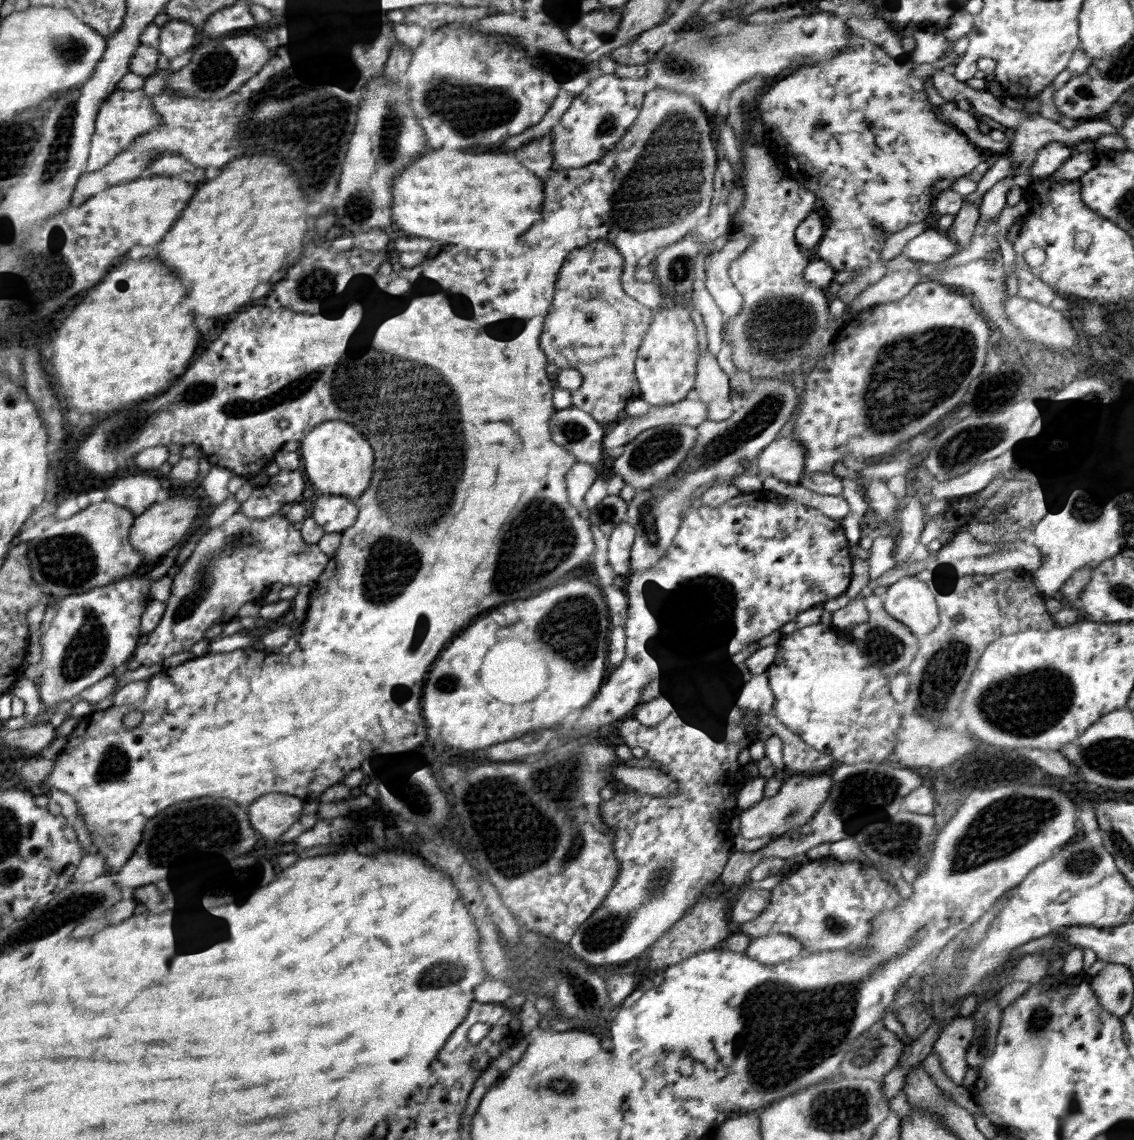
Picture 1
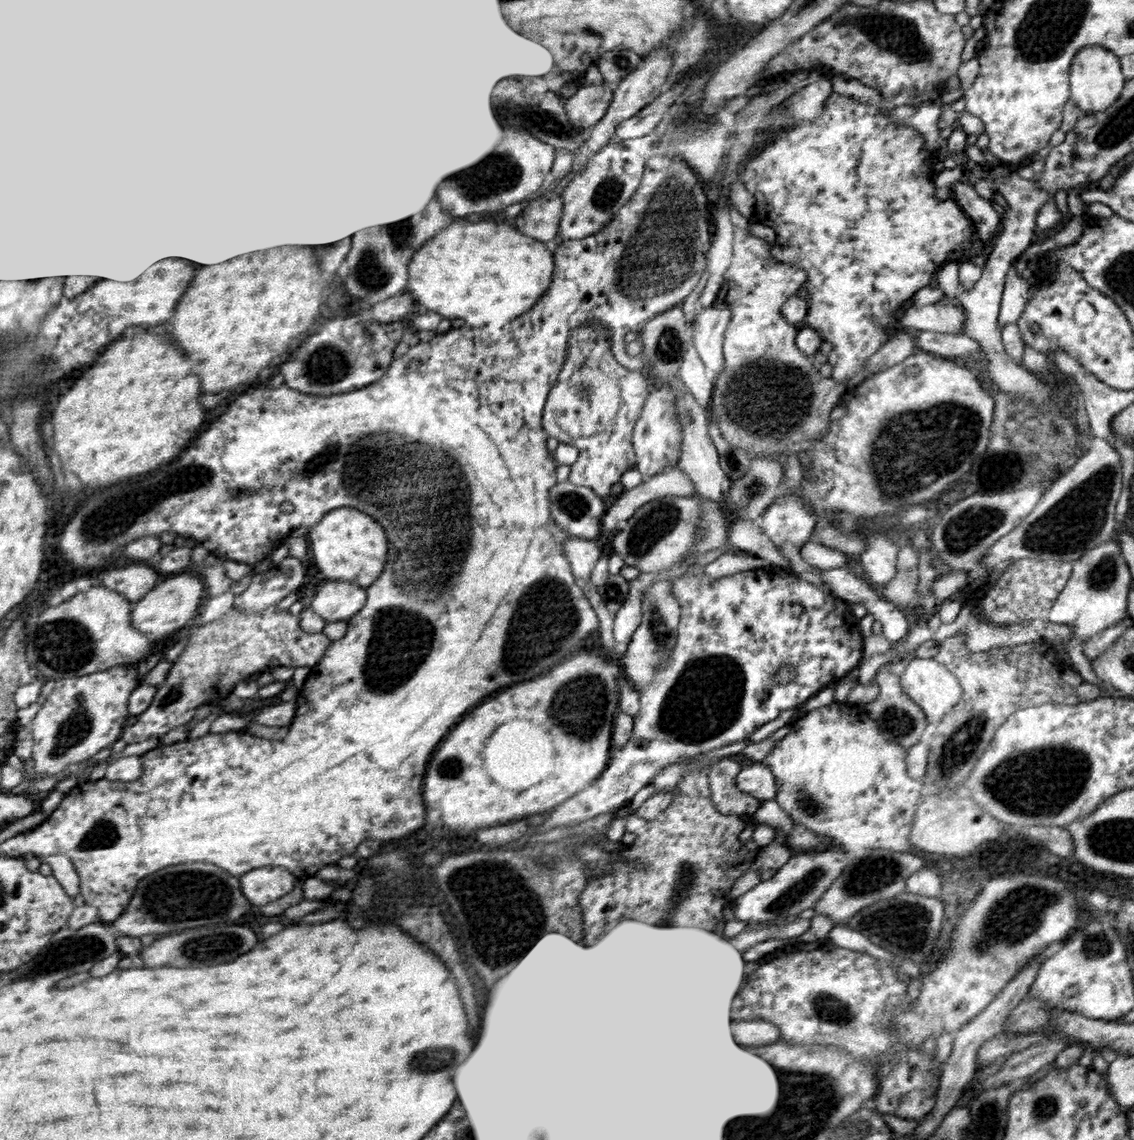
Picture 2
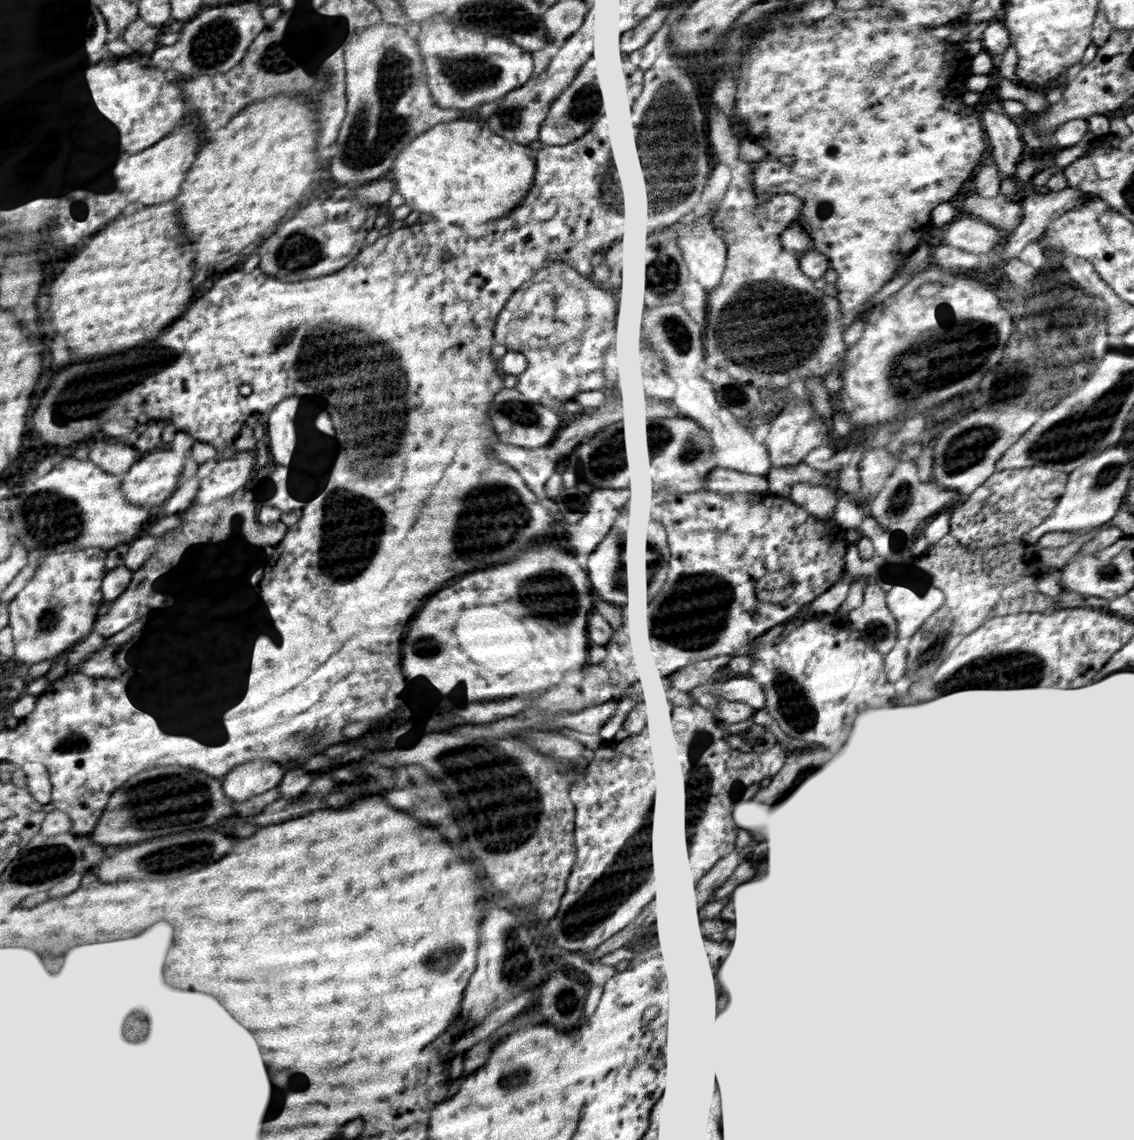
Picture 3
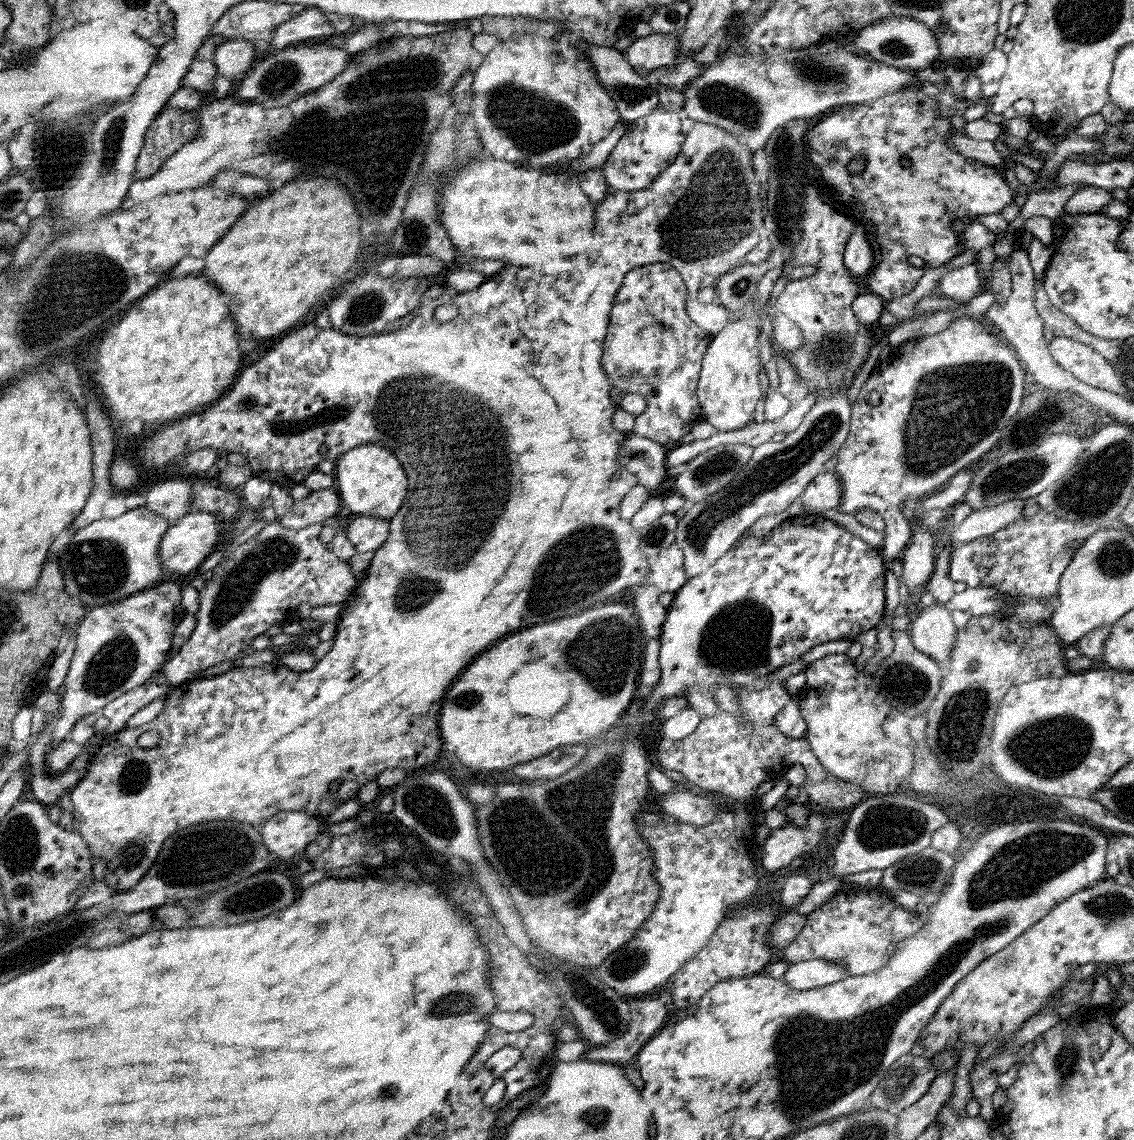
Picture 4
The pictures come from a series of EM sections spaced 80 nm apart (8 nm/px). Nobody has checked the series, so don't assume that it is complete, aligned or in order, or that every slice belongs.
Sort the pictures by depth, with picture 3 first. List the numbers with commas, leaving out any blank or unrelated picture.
3, 2, 1, 4

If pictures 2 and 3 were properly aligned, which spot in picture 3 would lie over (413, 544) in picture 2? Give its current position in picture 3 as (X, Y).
(355, 433)

